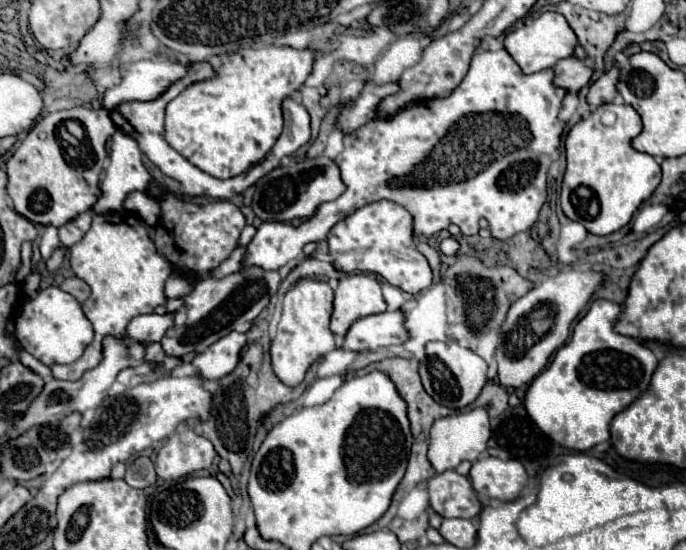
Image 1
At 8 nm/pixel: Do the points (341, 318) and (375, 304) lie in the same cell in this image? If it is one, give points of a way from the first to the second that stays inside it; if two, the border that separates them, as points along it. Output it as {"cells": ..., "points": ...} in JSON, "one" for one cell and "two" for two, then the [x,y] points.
{"cells":"one","points":[[357,306]]}

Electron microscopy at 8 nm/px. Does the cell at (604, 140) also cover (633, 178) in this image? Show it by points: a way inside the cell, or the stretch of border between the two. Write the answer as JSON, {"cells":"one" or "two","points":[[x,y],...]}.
{"cells":"one","points":[[623,156]]}

